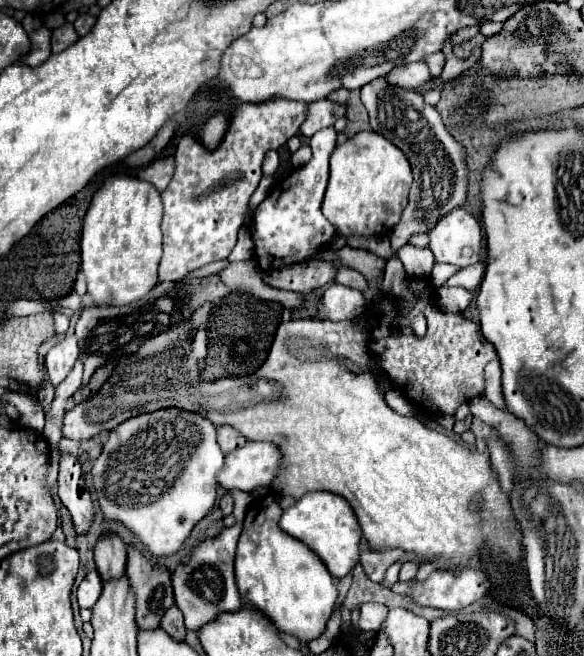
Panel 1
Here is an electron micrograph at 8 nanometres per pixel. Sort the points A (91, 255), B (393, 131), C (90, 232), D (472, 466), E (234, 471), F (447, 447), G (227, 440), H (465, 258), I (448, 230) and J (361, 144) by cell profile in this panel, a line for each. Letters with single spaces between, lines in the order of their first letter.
A C
B
D F
E
G
H I
J

